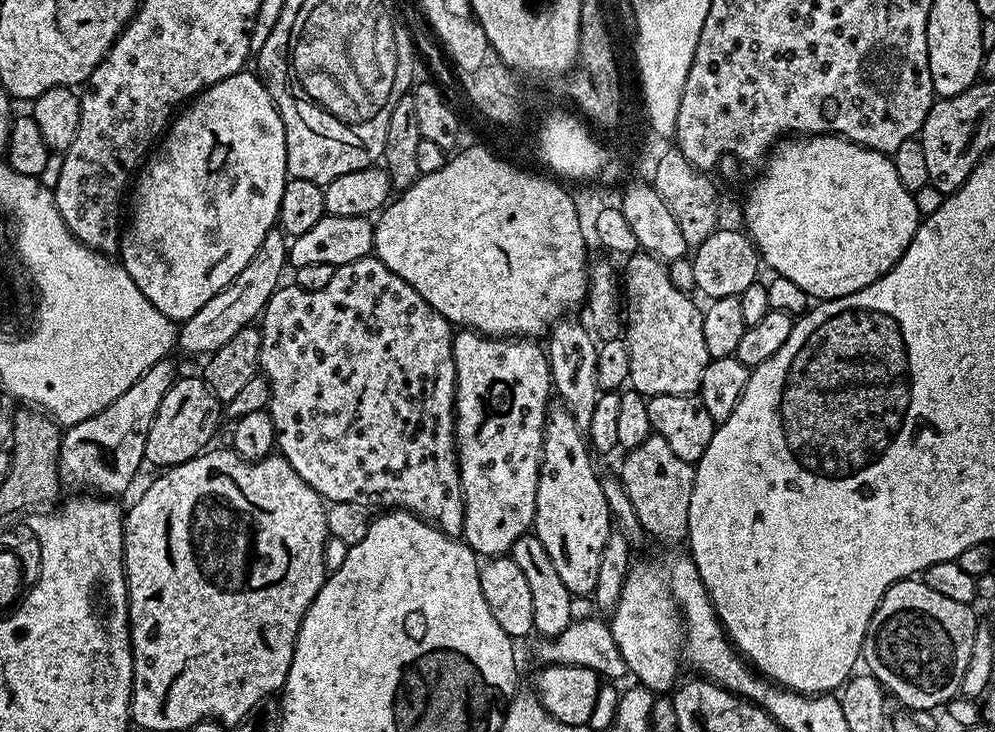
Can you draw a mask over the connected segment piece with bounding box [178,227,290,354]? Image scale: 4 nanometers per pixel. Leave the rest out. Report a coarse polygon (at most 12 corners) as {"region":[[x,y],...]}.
{"region":[[289,237],[262,238],[246,266],[178,328],[211,354],[259,321],[289,267]]}

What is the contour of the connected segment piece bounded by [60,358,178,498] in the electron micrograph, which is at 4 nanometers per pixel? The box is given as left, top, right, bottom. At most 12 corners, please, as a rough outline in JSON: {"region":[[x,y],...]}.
{"region":[[160,360],[60,438],[60,479],[120,498],[178,373]]}

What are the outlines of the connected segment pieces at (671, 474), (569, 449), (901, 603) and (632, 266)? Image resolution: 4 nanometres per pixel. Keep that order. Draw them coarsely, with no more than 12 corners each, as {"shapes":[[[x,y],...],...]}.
{"shapes":[[[655,434],[618,479],[645,533],[687,541],[696,469]],[[563,406],[544,423],[534,534],[595,593],[608,503]],[[897,580],[863,663],[905,709],[960,696],[973,609]],[[649,252],[627,257],[628,384],[699,393],[704,313]]]}

